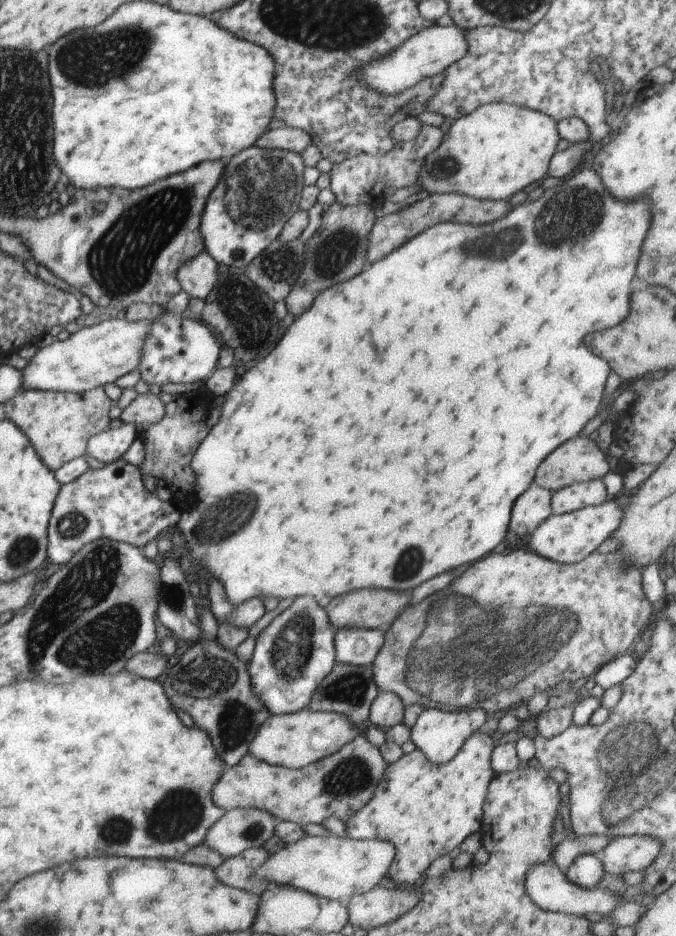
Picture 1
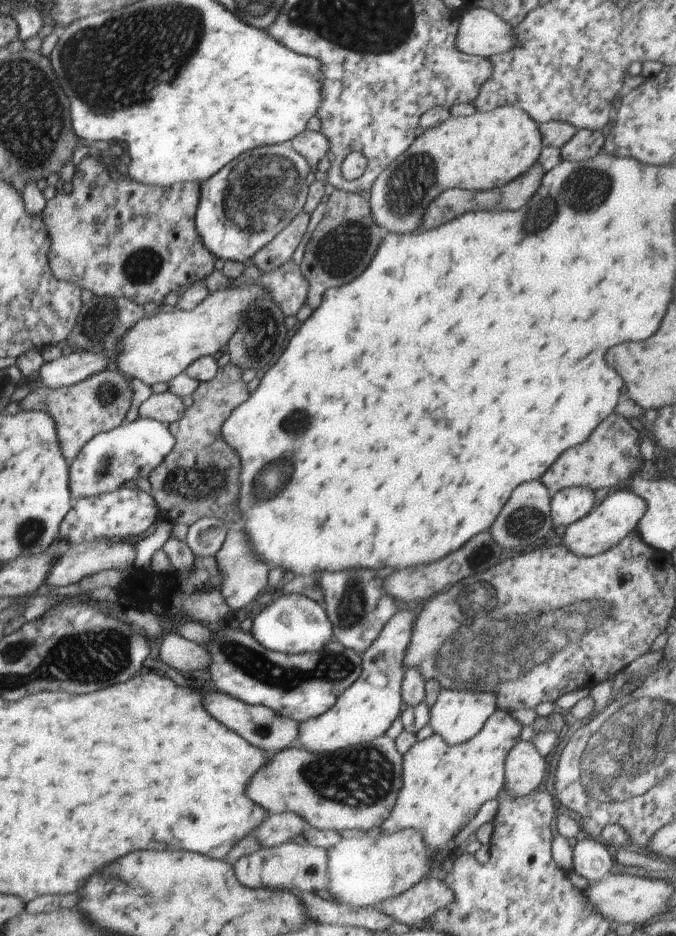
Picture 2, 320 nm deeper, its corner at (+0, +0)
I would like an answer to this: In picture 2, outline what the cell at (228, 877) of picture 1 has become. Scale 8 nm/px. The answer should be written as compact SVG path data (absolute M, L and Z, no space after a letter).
M295 841L279 847L262 847L259 851L239 858L233 868L238 882L250 888L271 888L298 893L315 893L329 888L328 853L324 847L302 846Z

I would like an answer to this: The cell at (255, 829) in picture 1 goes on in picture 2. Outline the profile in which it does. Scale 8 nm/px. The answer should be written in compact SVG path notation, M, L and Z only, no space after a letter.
M288 812L269 814L269 817L261 823L254 834L262 847L279 847L302 835L307 822L296 813Z

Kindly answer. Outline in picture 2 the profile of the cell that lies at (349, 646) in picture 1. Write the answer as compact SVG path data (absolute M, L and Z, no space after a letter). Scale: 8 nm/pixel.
M360 568L358 574L344 578L344 572L314 574L324 598L322 603L333 626L333 638L346 648L362 654L382 632L386 623L398 612L398 604L385 591L386 578L374 576L372 569Z

